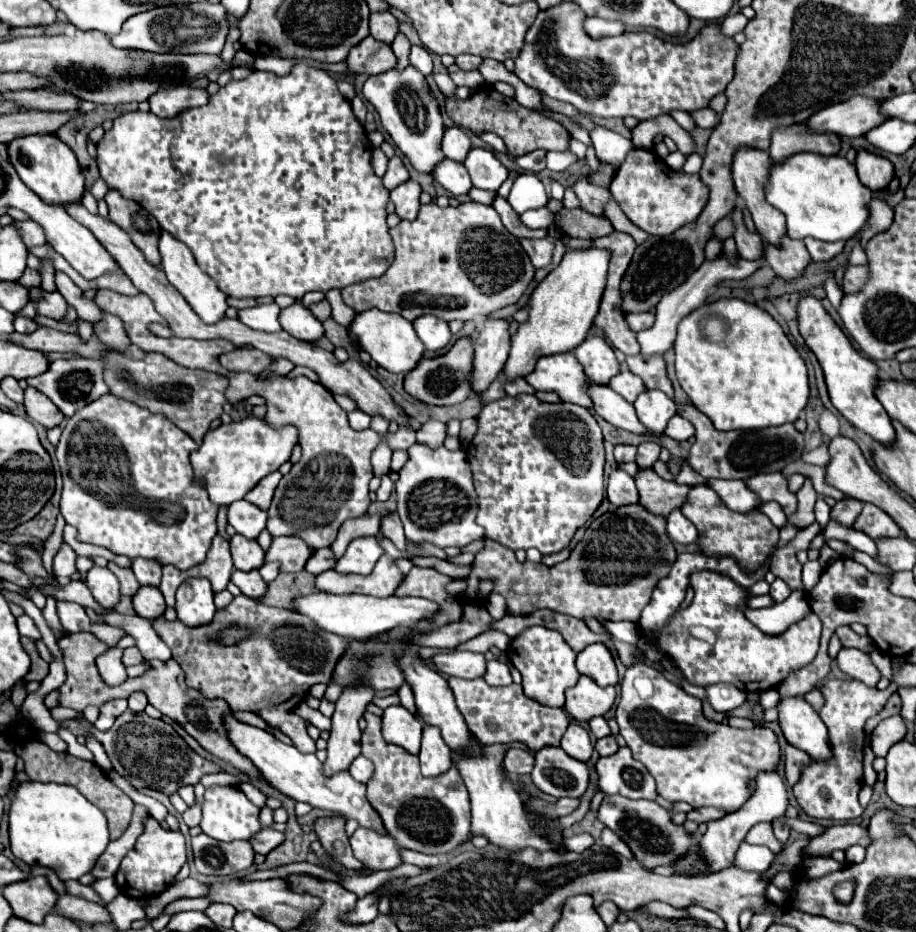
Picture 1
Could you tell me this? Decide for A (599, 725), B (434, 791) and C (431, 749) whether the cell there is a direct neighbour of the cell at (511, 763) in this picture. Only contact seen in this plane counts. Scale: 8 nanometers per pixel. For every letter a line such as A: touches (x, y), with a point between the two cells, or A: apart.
A: apart
B: apart
C: apart

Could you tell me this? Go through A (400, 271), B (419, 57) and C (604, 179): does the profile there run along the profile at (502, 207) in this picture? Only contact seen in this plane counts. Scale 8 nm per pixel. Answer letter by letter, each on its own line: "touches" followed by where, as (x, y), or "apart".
A: touches (503, 223)
B: apart
C: apart

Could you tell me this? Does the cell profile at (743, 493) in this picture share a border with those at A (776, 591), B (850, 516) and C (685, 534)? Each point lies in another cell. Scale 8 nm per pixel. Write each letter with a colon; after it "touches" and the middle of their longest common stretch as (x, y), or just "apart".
A: apart
B: apart
C: apart

